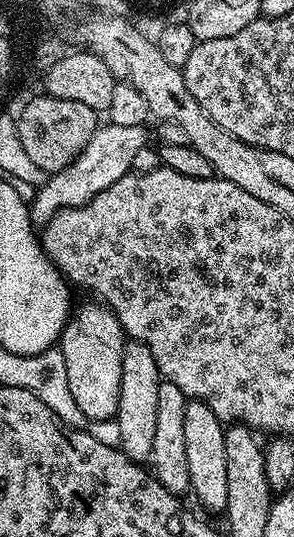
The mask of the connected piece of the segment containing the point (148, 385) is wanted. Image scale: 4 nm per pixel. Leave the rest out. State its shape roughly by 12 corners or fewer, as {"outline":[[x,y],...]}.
{"outline":[[128,340],[113,420],[118,448],[150,462],[157,436],[157,359]]}

